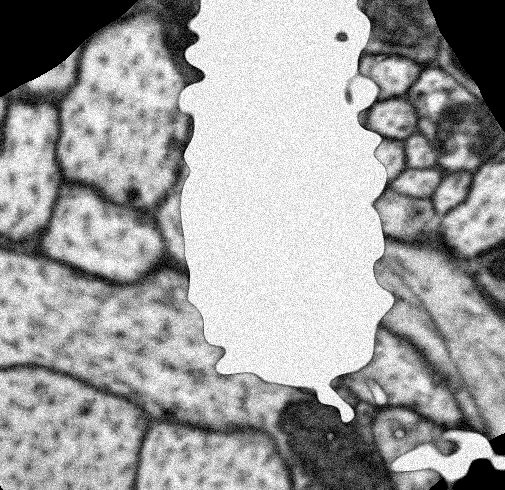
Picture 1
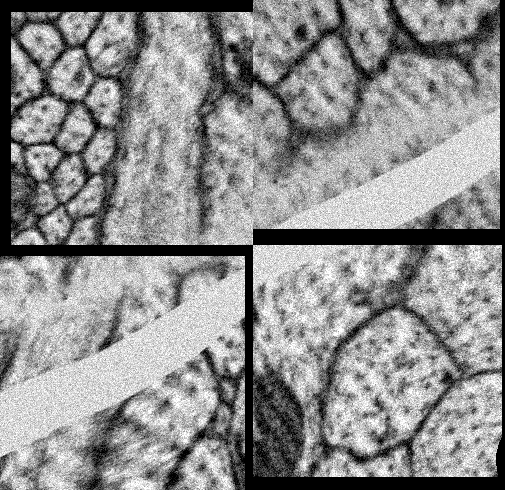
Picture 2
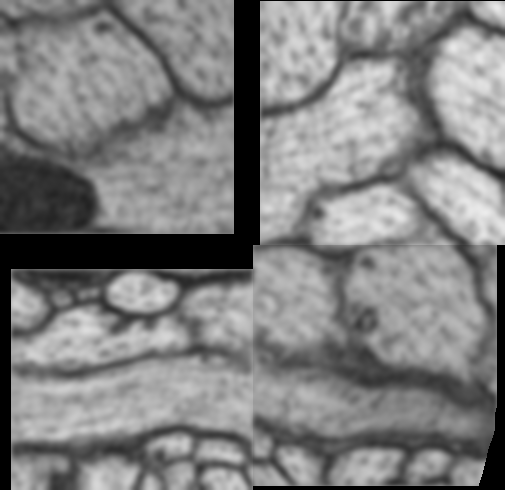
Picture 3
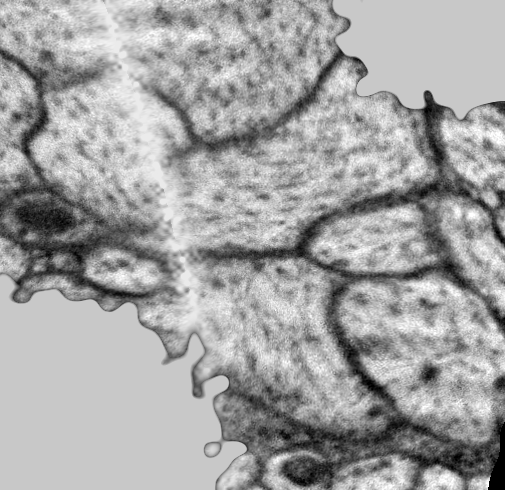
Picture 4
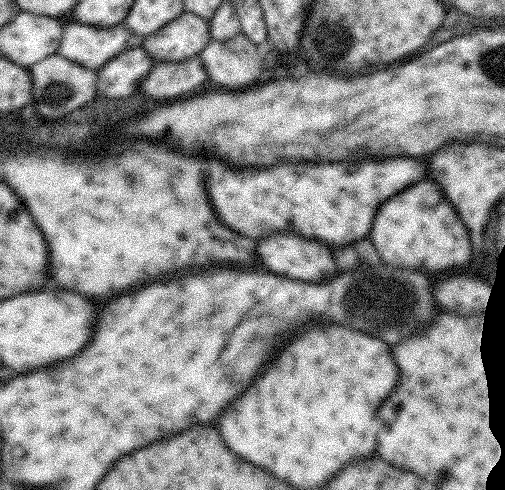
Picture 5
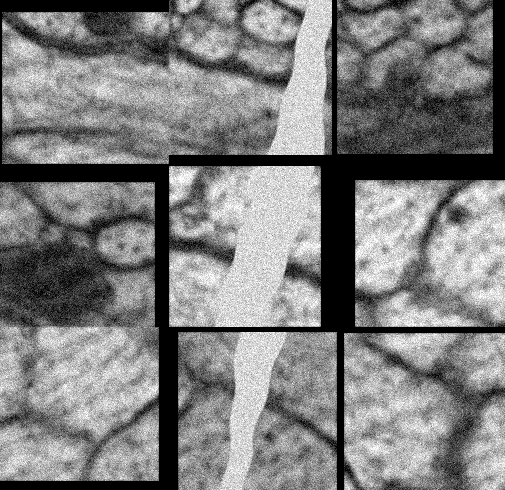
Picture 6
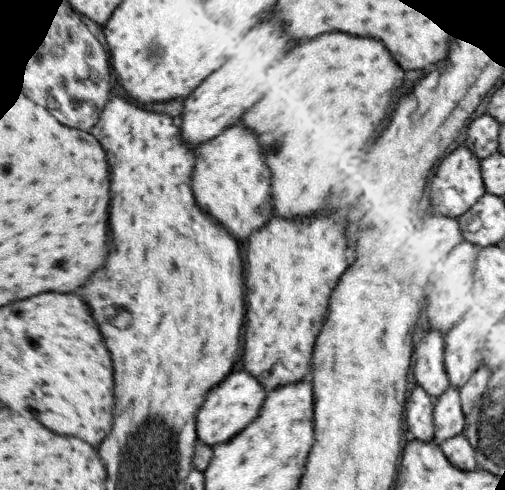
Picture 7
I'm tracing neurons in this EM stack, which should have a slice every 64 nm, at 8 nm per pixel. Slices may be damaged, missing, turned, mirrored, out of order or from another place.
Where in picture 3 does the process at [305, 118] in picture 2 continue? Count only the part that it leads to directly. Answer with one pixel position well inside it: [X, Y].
[351, 224]

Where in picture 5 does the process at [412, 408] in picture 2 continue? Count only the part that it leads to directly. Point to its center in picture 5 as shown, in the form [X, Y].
[321, 403]

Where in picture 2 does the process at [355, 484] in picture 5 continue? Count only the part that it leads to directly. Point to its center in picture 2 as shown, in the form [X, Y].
[461, 440]

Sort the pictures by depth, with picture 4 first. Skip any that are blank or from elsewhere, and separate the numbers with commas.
4, 5, 6, 1, 3, 7, 2

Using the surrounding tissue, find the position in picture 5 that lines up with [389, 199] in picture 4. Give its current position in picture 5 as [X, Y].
[26, 369]

